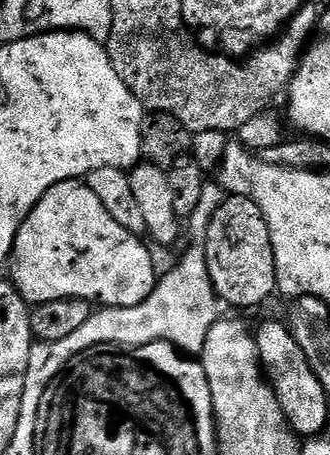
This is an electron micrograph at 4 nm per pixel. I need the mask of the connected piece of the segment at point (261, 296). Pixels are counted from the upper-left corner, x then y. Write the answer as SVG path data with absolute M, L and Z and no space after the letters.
M234 195L224 200L223 206L209 223L207 266L215 296L224 306L251 309L254 305L269 300L271 293L276 292L273 239L269 239L269 227L257 203L253 203L248 197Z

